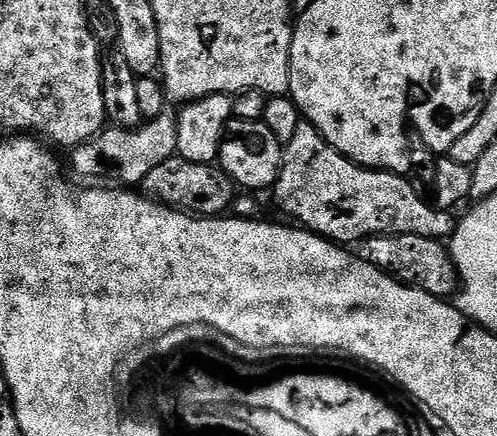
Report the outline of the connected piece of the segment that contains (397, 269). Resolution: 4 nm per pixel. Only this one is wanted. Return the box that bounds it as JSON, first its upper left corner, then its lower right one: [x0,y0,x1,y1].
[367,234,460,299]

